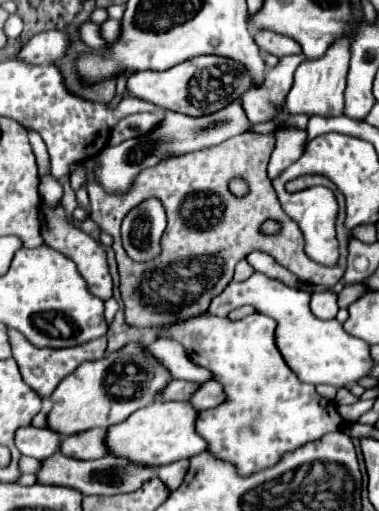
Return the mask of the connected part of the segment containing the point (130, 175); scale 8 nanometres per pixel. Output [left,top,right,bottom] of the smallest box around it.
[96,98,252,192]

